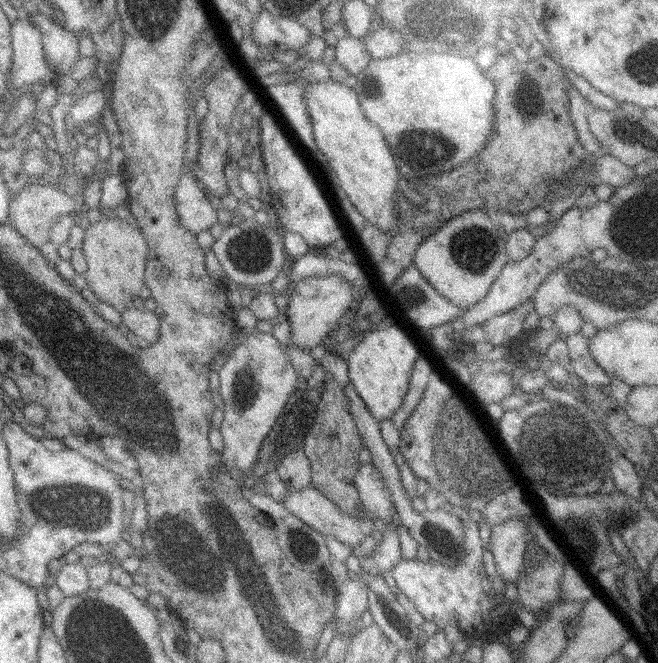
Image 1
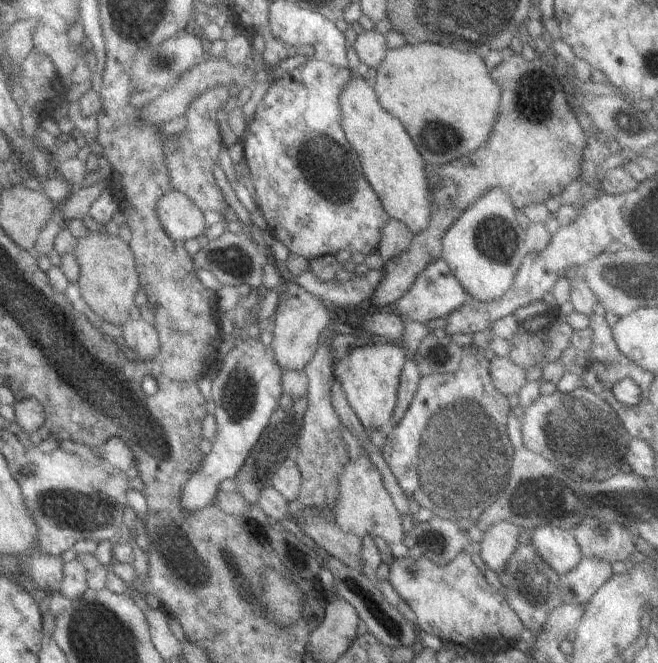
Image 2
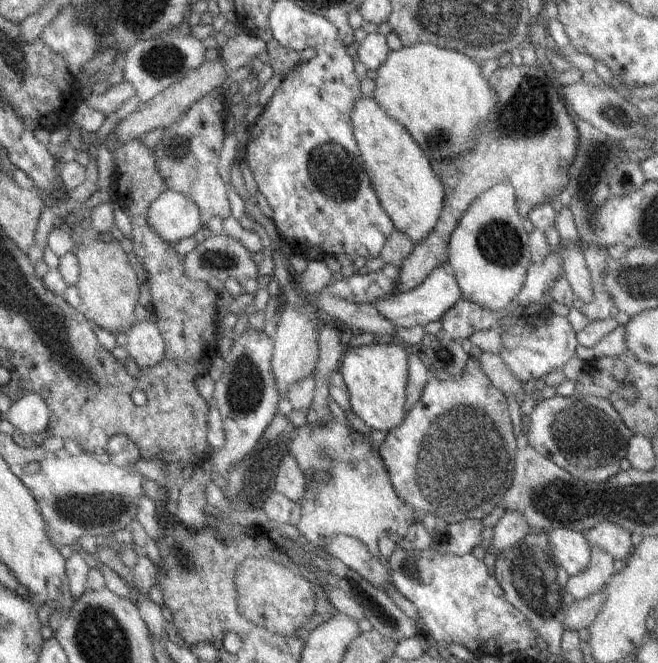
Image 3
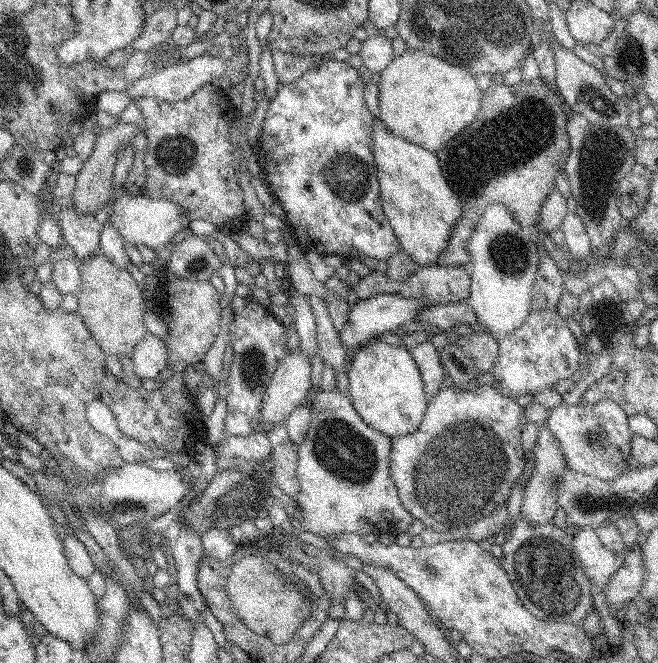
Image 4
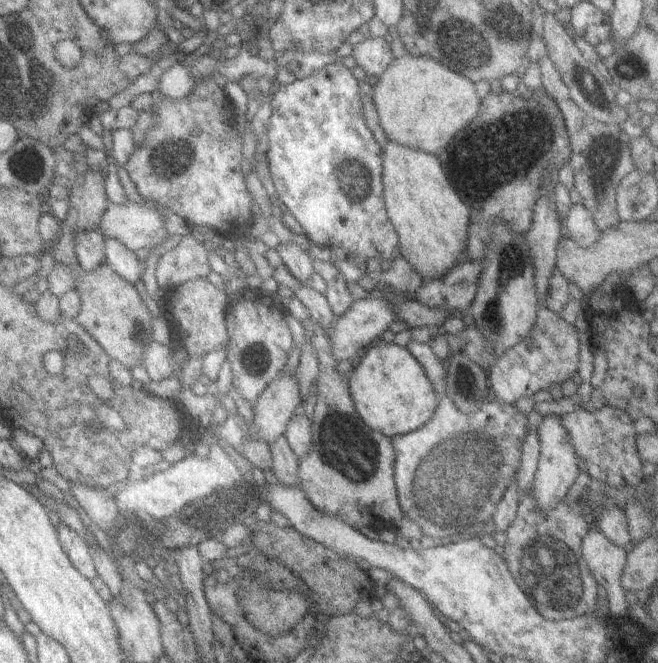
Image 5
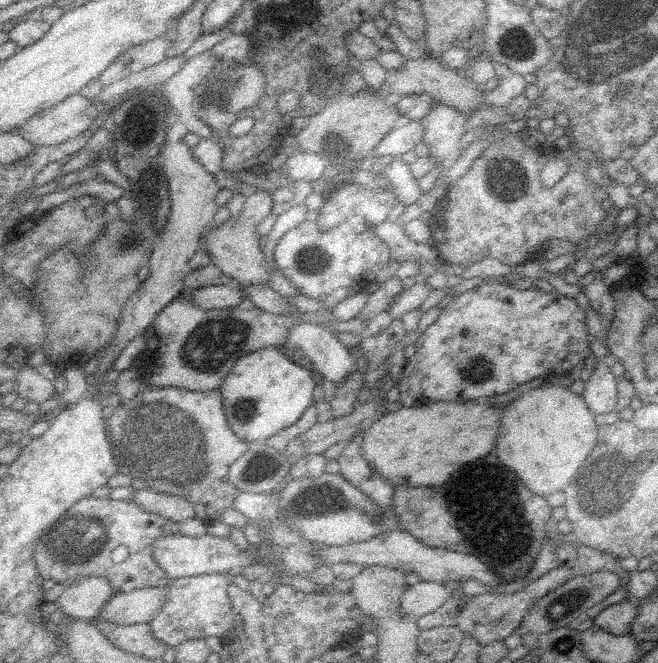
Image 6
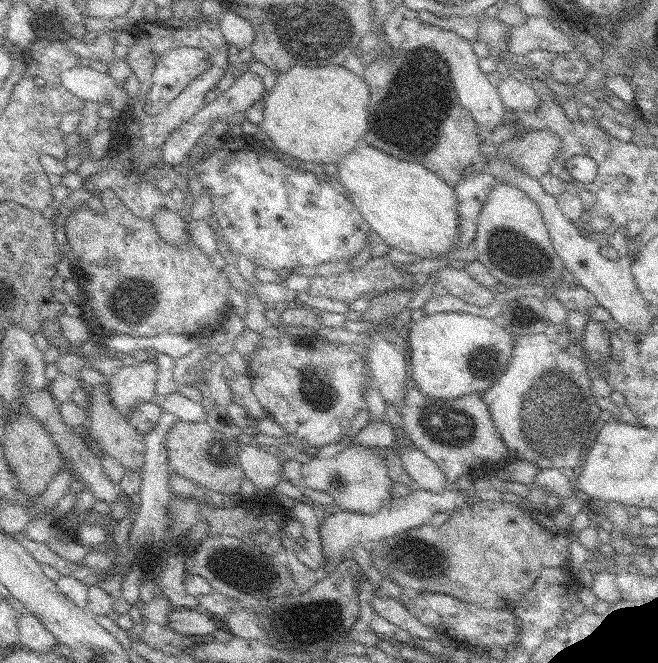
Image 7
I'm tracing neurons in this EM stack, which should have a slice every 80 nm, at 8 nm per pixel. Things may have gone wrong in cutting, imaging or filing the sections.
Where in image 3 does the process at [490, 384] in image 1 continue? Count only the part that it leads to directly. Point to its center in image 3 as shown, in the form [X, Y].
[492, 367]

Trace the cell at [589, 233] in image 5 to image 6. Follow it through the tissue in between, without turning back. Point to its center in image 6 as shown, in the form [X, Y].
[425, 595]

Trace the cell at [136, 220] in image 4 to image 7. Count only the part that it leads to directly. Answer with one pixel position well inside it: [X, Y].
[128, 387]

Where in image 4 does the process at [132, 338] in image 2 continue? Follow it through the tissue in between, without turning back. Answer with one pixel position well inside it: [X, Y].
[149, 359]

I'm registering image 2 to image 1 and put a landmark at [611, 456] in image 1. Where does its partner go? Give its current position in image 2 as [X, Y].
[628, 445]

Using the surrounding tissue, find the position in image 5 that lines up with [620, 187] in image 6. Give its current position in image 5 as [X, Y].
[165, 51]

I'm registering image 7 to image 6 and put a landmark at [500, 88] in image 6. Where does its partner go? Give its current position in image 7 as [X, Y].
[68, 357]

